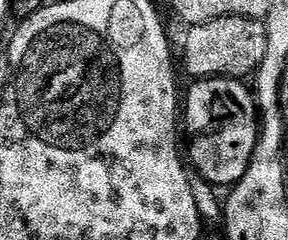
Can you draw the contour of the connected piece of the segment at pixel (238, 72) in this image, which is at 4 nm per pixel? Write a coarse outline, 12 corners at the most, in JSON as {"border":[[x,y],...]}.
{"border":[[225,16],[189,29],[194,78],[250,78],[265,23]]}

